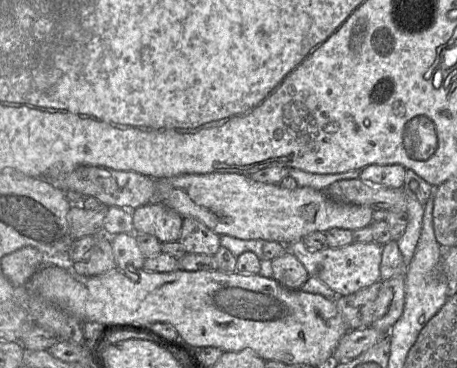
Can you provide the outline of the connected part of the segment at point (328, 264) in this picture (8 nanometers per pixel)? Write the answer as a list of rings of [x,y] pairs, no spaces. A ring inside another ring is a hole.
[[[300,240],[287,247],[288,251],[306,268],[309,277],[316,277],[322,281],[337,296],[351,295],[380,280],[382,245],[374,241],[369,243],[352,242],[340,248],[330,248],[327,246],[321,250],[312,250]]]

